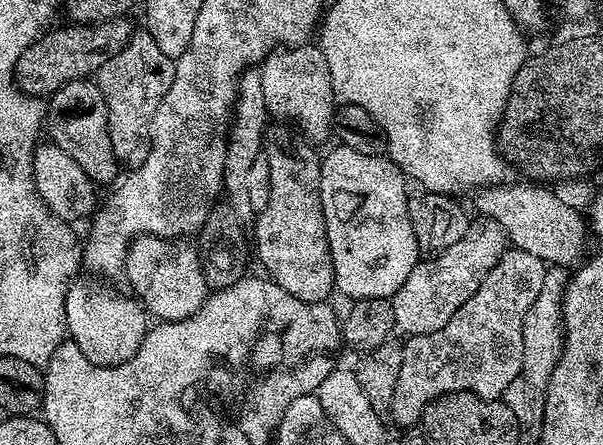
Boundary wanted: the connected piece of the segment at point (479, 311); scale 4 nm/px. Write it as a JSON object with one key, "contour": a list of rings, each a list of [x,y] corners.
{"contour":[[[518,249],[510,250],[481,281],[481,289],[465,303],[461,310],[441,329],[428,335],[412,335],[402,344],[403,364],[397,377],[397,389],[389,412],[403,427],[411,427],[424,418],[427,407],[444,395],[457,391],[469,391],[483,399],[498,399],[506,396],[513,381],[523,372],[525,357],[525,317],[537,301],[541,287],[545,285],[548,264],[533,257],[533,253]]]}

